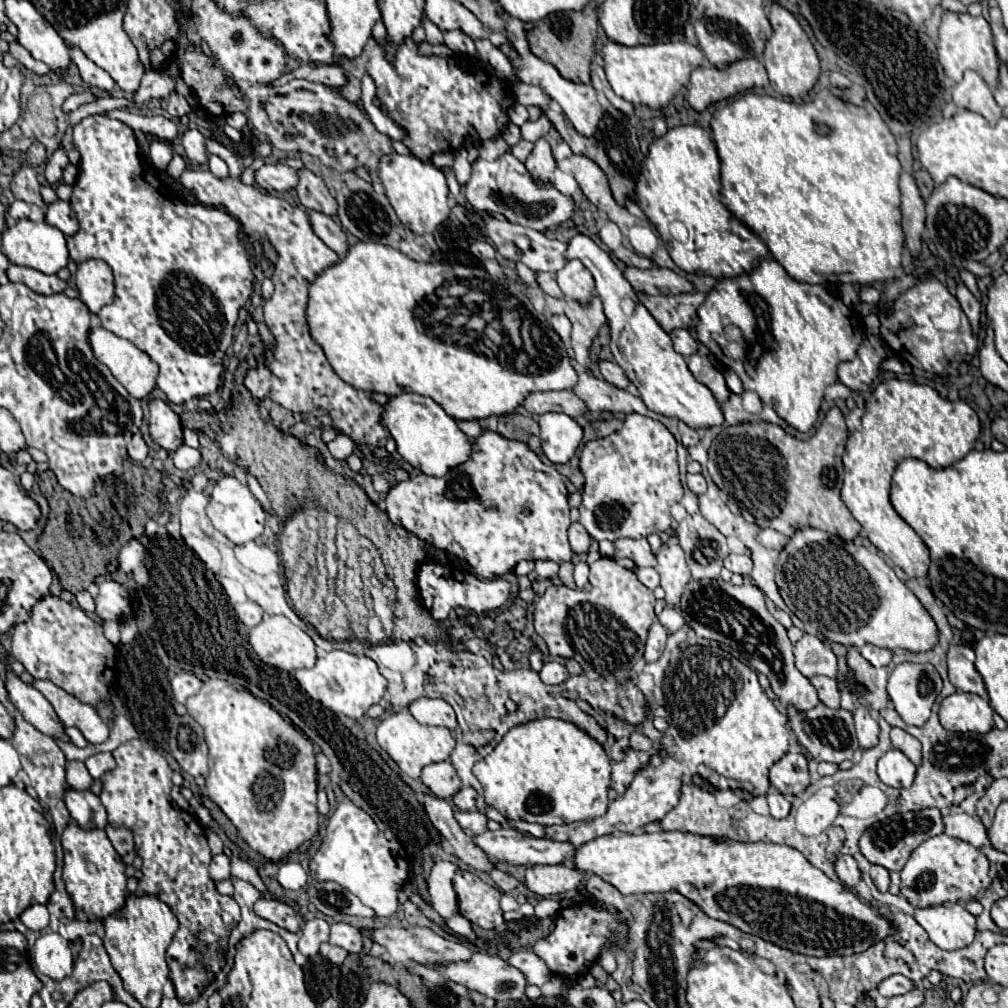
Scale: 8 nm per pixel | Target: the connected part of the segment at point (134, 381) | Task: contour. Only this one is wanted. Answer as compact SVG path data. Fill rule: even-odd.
M92 324L90 326L90 332L88 332L88 342L94 350L94 356L98 362L106 364L110 368L110 372L114 374L114 378L138 400L142 398L148 398L150 392L154 390L156 386L156 364L152 364L152 360L142 352L138 350L132 342L108 332L106 328L102 328L100 324Z

